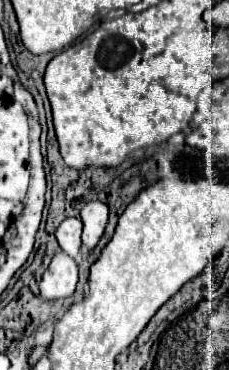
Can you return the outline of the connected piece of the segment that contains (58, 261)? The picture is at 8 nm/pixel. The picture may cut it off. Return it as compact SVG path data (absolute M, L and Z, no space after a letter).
M59 251L51 259L47 271L43 273L43 279L39 283L39 291L41 291L39 297L47 301L71 297L75 293L77 281L79 281L77 263L63 251Z

